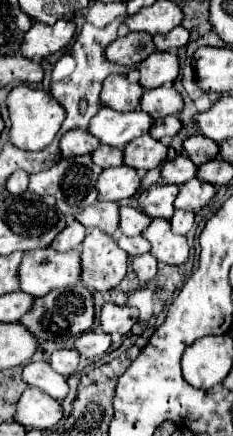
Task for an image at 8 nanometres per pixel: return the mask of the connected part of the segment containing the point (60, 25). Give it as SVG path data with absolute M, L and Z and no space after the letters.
M57 20L55 24L39 24L35 22L23 38L21 54L29 60L45 58L49 54L55 54L63 50L75 34L75 22L73 20Z

